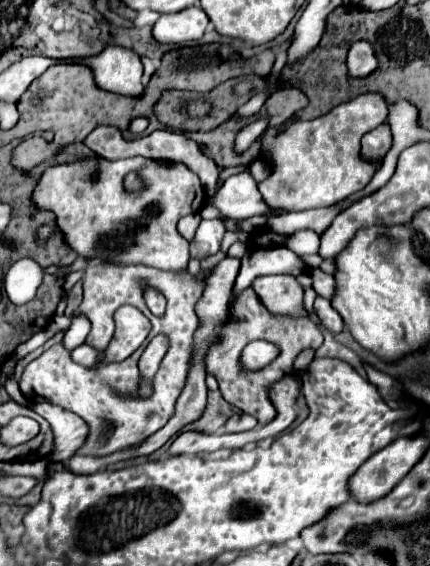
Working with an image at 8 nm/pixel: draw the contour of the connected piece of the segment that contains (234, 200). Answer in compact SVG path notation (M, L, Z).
M249 170L233 174L225 180L225 184L217 190L217 194L209 200L223 216L231 216L233 220L241 221L249 216L265 215L267 220L282 214L282 210L271 210L265 206L257 182Z

